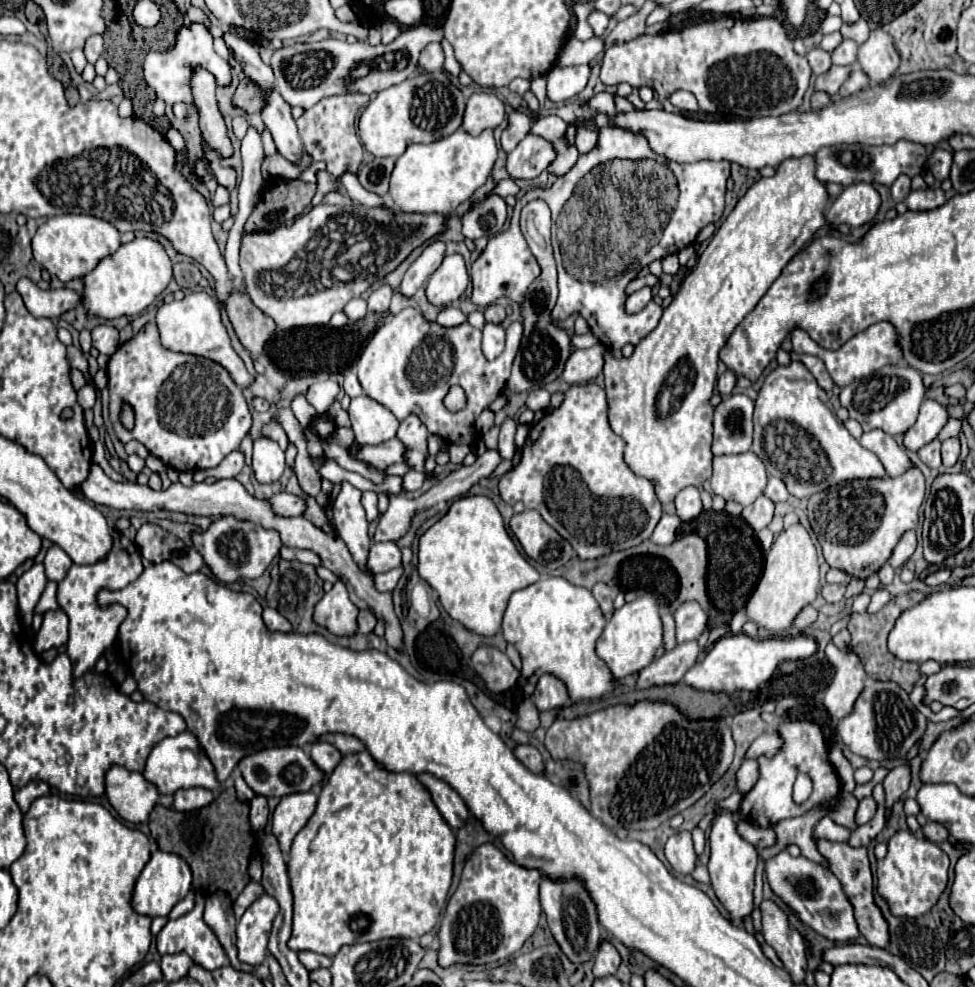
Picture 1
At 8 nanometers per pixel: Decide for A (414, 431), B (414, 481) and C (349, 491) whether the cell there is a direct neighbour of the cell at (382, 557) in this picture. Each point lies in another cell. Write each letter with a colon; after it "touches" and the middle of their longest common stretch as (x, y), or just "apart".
A: apart
B: apart
C: touches (367, 559)

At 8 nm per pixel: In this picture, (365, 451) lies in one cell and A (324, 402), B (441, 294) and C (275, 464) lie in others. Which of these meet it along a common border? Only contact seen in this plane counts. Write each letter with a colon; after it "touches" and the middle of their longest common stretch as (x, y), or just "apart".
A: apart
B: apart
C: apart

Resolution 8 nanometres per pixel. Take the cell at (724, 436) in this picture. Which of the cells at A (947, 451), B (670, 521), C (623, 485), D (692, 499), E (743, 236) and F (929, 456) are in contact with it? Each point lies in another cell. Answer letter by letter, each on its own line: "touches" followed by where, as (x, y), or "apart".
A: apart
B: apart
C: apart
D: apart
E: touches (712, 433)
F: apart

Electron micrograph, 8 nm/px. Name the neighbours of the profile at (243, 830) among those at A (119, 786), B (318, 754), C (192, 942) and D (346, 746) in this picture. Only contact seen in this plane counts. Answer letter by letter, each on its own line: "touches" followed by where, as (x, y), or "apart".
A: touches (151, 812)
B: apart
C: touches (200, 889)
D: apart

